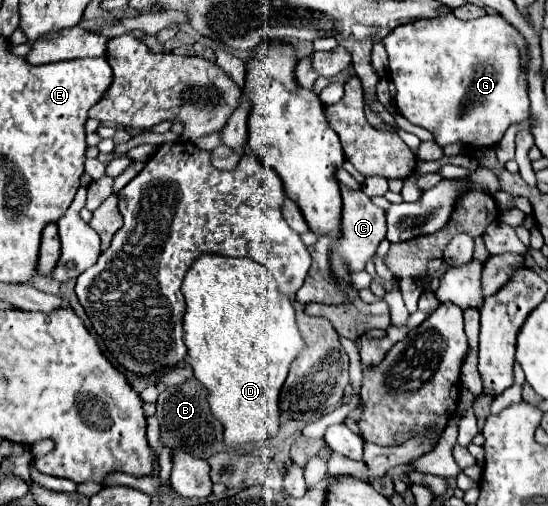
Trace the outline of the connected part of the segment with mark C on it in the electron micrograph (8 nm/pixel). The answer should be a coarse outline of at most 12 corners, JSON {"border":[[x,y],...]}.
{"border":[[340,186],[342,232],[334,250],[364,270],[386,236],[384,210]]}

